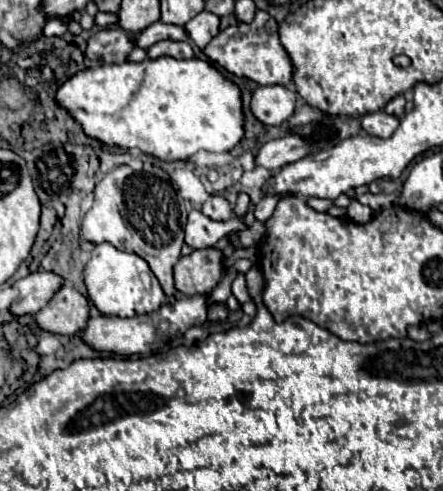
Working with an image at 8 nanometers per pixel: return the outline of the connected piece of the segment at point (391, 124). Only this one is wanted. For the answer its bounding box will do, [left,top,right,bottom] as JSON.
[360,111,400,137]

